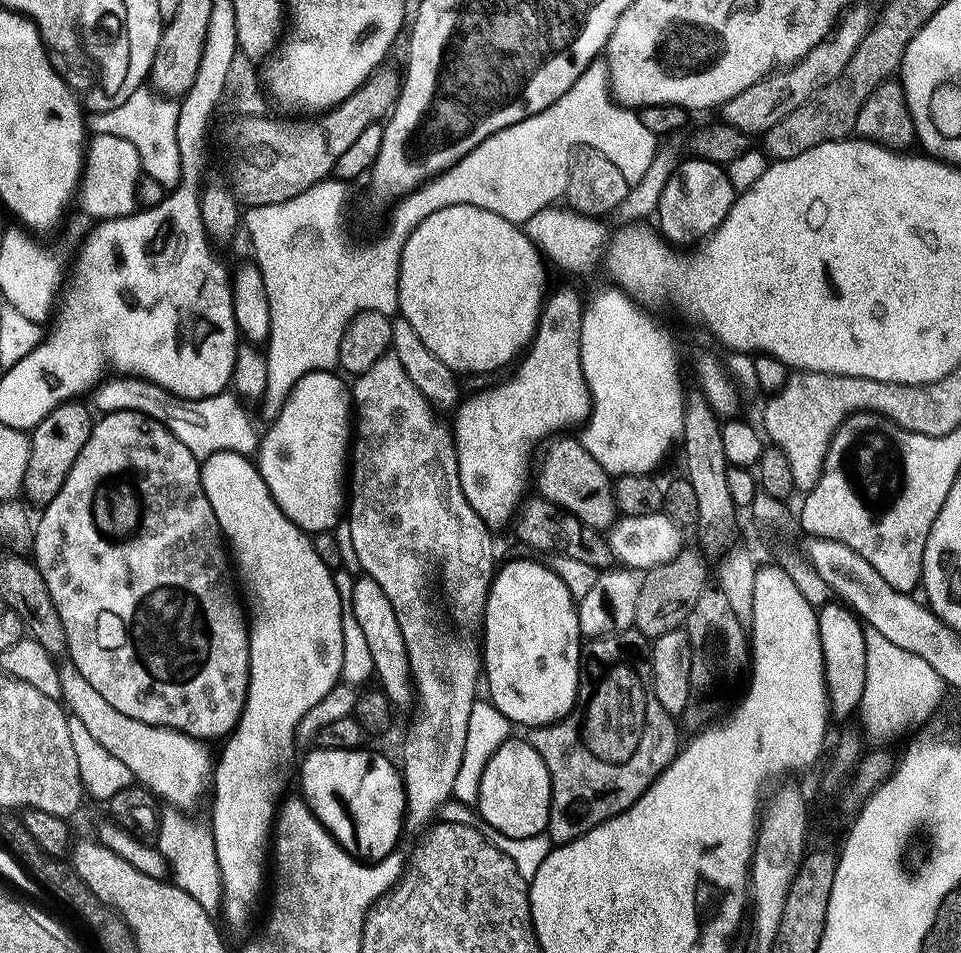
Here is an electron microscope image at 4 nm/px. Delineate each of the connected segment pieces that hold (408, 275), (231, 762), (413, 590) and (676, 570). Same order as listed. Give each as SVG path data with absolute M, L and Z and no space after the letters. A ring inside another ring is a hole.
M455 204L439 208L416 223L416 227L413 228L402 246L400 267L396 273L399 315L404 316L405 320L414 326L415 333L418 334L427 350L436 355L454 373L492 372L495 368L504 368L512 359L515 361L531 345L532 337L536 335L536 326L540 322L540 309L544 306L546 289L549 287L548 272L544 269L543 262L545 263L536 241L528 237L527 231L521 225L506 222L506 218L498 218L498 214L490 214L490 210L482 210L478 206Z
M237 452L208 456L202 462L200 477L206 498L210 498L210 506L214 506L220 531L234 557L239 579L241 576L248 587L247 603L250 605L248 697L244 699L244 711L239 722L223 741L224 749L218 752L210 781L211 795L216 795L212 800L210 831L221 872L222 915L230 927L244 928L260 900L260 891L266 888L270 833L278 805L285 795L284 787L288 784L284 767L288 764L288 751L296 740L296 727L304 712L310 710L310 706L318 706L318 702L322 702L322 698L326 698L341 679L342 602L338 598L333 569L328 569L327 562L312 545L313 537L286 518L278 502L274 502L259 468L249 457L240 456Z
M389 354L378 358L378 362L374 362L374 366L370 366L370 370L366 370L362 375L355 377L350 388L350 395L354 405L354 439L350 444L350 495L346 500L346 519L350 524L351 541L354 542L355 553L358 554L360 571L363 575L374 578L374 582L378 582L378 586L382 586L382 591L386 593L386 599L390 601L390 606L394 606L394 614L398 617L398 627L402 629L402 638L406 641L406 654L410 662L415 692L414 709L416 708L416 717L413 718L412 725L408 728L408 737L404 740L404 764L402 763L404 803L406 805L407 823L420 828L419 830L424 830L437 819L436 811L447 800L453 799L454 778L458 778L458 766L462 766L462 754L466 748L466 726L470 720L470 710L478 699L476 683L481 683L482 680L482 656L479 651L471 652L468 649L467 636L471 628L479 629L481 627L484 603L488 597L488 588L492 585L494 575L494 563L492 564L493 533L488 525L482 522L482 518L478 518L478 514L472 509L470 502L466 502L466 498L462 494L456 457L453 455L454 442L450 437L449 429L447 432L436 421L434 414L436 412L433 405L419 392L418 387L414 386L396 356ZM435 568L440 571L440 580L444 583L445 594L452 599L452 634L457 639L452 652L444 652L444 640L440 637L440 628L432 621L432 596L428 593L427 584L428 572L434 571Z
M685 546L670 562L654 566L643 573L638 590L638 606L634 610L634 628L648 637L649 641L657 640L662 634L680 628L694 610L694 602L702 598L704 589L709 587L709 557L699 547Z

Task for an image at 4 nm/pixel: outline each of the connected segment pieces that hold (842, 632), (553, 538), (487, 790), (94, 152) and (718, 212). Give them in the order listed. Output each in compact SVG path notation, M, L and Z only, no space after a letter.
M829 602L819 609L816 617L824 655L824 677L828 683L828 706L833 717L848 716L857 711L866 686L865 625L847 604Z
M539 494L529 495L521 503L514 517L515 524L517 538L540 552L553 551L552 553L569 556L578 562L586 562L586 566L597 570L613 567L614 557L610 546L597 529L586 526L577 516L570 514L565 508L560 508L554 502L545 500Z
M509 738L494 750L490 762L482 765L474 808L494 831L512 840L528 840L547 829L551 797L550 774L538 750L527 739Z
M95 133L84 150L84 171L80 174L78 204L83 215L97 221L131 216L138 208L137 188L142 177L138 150L126 140L112 134Z
M688 158L677 163L672 177L662 190L658 217L658 231L673 246L692 246L711 236L712 231L724 221L738 192L732 187L727 171L721 165L705 160Z

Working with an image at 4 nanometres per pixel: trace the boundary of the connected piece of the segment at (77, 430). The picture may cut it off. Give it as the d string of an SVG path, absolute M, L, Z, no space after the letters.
M79 399L67 400L59 404L42 422L31 429L30 458L26 462L26 478L24 479L23 499L29 505L43 506L48 504L58 490L62 490L62 482L66 482L66 474L70 474L70 466L78 458L82 446L86 446L86 438L90 438L90 430L94 423L94 412Z

